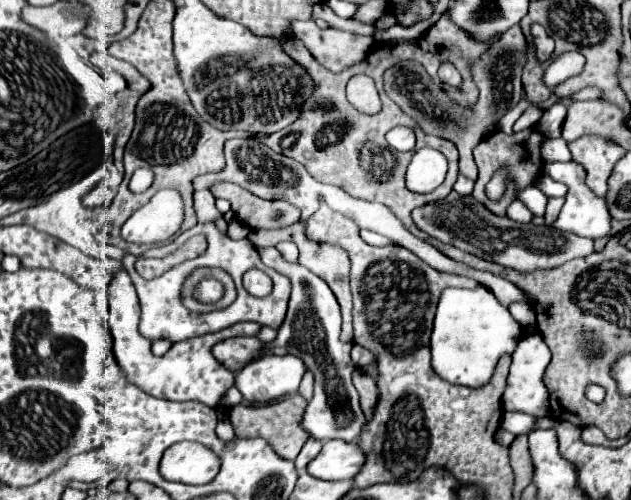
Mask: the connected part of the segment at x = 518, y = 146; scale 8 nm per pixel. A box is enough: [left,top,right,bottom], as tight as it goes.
[472,124,543,216]

